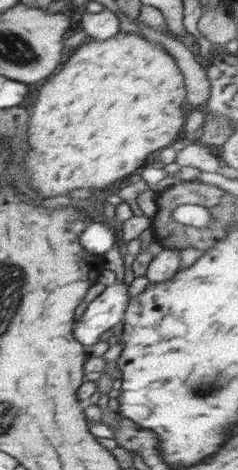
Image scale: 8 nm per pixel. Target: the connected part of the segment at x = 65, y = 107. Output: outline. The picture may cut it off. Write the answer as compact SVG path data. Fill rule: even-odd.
M119 31L115 36L106 40L88 39L78 48L74 48L74 55L64 63L64 67L60 69L60 73L56 73L48 83L44 83L38 91L38 98L34 105L30 107L28 112L30 117L28 120L28 146L30 152L26 155L26 171L30 173L32 181L30 187L36 189L40 195L44 197L52 197L52 195L62 195L68 193L72 189L82 189L88 187L92 190L106 189L110 183L118 181L138 170L148 159L150 153L154 153L159 149L169 147L171 145L178 146L177 137L182 127L185 125L188 109L186 106L187 91L185 89L185 78L177 67L177 61L166 51L163 46L159 46L154 42L146 40L140 34L129 34L125 31Z

